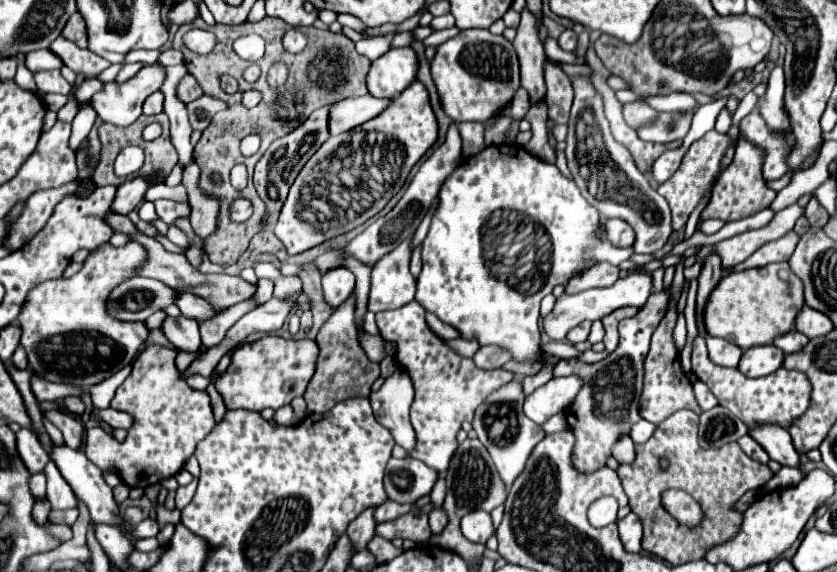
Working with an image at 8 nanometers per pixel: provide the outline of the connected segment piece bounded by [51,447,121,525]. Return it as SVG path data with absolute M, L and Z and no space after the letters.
M55 447L51 453L51 459L55 461L57 469L61 471L61 475L65 477L65 481L71 485L73 493L87 503L89 513L91 513L91 521L93 523L109 523L109 525L121 525L121 517L119 517L119 507L113 501L113 493L111 487L105 483L103 479L103 471L87 459L87 455L83 451L75 451L69 447Z

